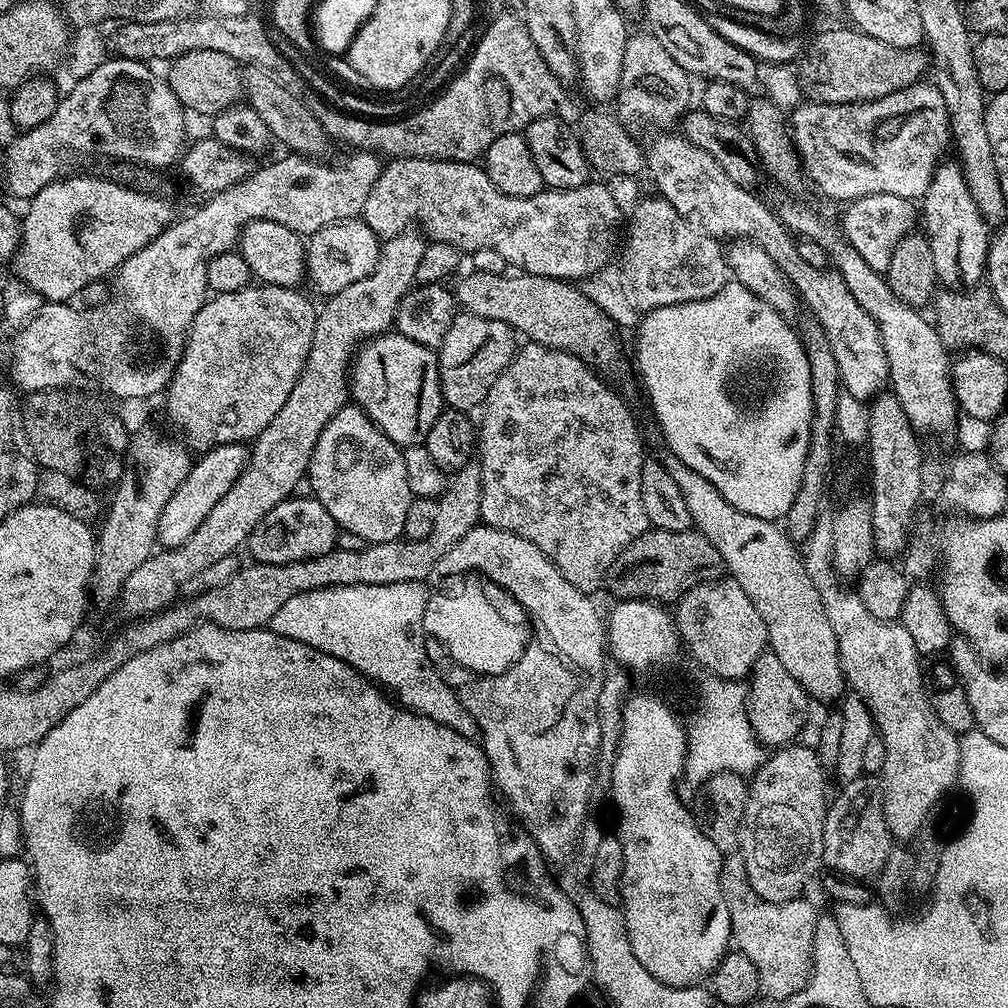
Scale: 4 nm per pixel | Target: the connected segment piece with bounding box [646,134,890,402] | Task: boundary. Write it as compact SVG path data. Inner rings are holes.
M672 134L653 135L656 137L652 145L646 148L646 172L656 183L655 191L706 235L717 238L728 236L732 240L743 238L762 246L762 250L766 250L766 254L770 254L784 271L802 304L816 315L815 323L826 334L834 362L838 362L843 391L865 402L884 392L890 381L880 331L874 318L870 318L870 314L854 302L854 294L846 290L842 274L835 270L824 272L821 267L803 259L787 227L768 204L764 205L755 196L755 191L734 182L710 154L692 145L683 134L668 135Z

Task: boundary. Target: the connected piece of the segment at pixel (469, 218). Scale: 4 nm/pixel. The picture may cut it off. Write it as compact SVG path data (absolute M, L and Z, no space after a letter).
M405 156L389 159L381 167L378 182L374 182L374 190L370 190L370 198L366 198L362 218L381 238L418 226L429 241L452 244L461 253L498 250L513 269L523 270L529 276L569 282L580 282L611 265L622 240L620 204L604 184L589 182L577 188L541 190L533 196L514 198L502 194L479 163L459 160L423 160Z

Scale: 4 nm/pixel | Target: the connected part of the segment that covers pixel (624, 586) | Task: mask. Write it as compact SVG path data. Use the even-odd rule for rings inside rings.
M652 528L625 548L613 562L606 588L620 600L654 600L675 602L699 584L721 579L726 569L721 554L700 531L671 532Z

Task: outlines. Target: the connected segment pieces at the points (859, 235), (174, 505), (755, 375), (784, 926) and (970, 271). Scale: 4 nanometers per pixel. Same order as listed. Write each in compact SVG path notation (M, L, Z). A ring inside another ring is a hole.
M870 194L866 198L858 198L847 205L844 212L844 229L842 235L858 254L867 262L874 271L884 274L890 266L890 254L894 254L894 246L906 238L906 234L913 231L918 224L918 208L915 203L906 198L898 198L898 194Z
M243 443L238 444L218 444L214 448L207 449L204 456L193 463L190 474L176 490L170 494L170 502L162 506L162 518L158 518L157 541L163 547L177 548L206 522L206 514L214 510L214 505L222 499L222 494L234 486L234 482L240 476L248 461L249 449Z
M729 282L725 285L724 288L718 290L716 294L712 297L702 298L701 301L690 301L682 302L680 305L670 305L662 306L660 309L654 309L651 312L647 313L639 321L638 333L636 336L636 360L634 356L634 364L640 367L640 376L644 379L644 388L648 391L648 400L652 403L652 412L656 415L656 420L660 423L660 432L664 435L663 443L678 456L682 462L690 468L692 471L697 471L698 474L706 478L707 482L713 484L722 494L726 502L734 507L737 507L738 510L754 515L755 518L768 519L770 521L780 522L783 521L784 515L790 510L790 502L794 502L794 498L798 494L800 489L800 483L802 482L802 470L806 466L806 458L808 457L808 443L812 437L812 417L814 415L814 397L812 395L812 370L810 368L810 362L808 361L808 352L804 349L804 341L802 339L801 333L799 331L795 332L790 325L787 324L785 317L781 313L777 312L776 309L769 306L766 301L762 298L758 298L750 290L746 290L746 286L735 282Z
M739 850L724 856L722 866L722 898L730 910L730 926L735 947L758 970L761 993L772 1000L787 1002L791 996L803 992L812 970L815 922L818 910L804 898L787 900L784 904L766 902L750 886L744 855Z
M942 162L936 167L922 198L922 231L930 242L937 281L948 290L967 290L985 279L990 228L988 232L989 223L970 198L959 163L948 163Z

